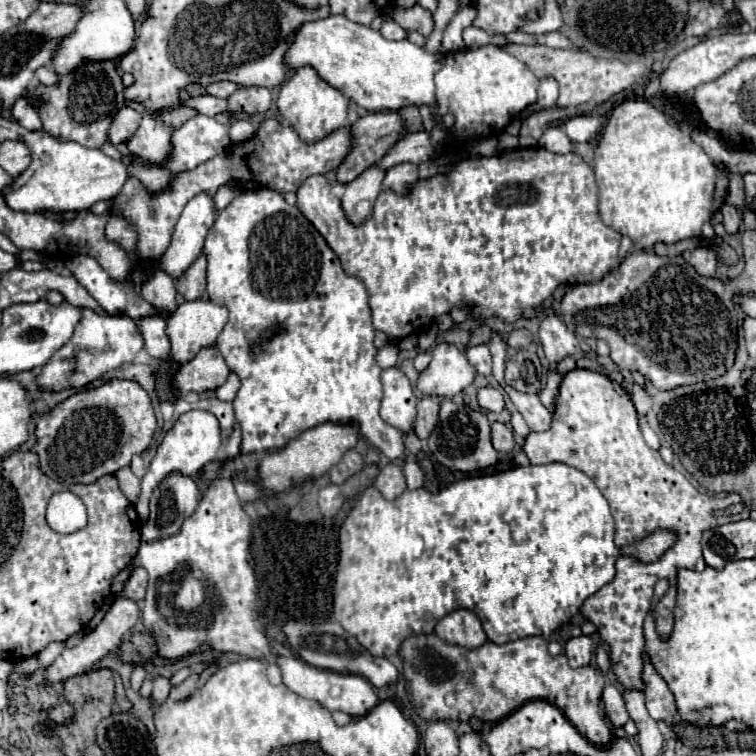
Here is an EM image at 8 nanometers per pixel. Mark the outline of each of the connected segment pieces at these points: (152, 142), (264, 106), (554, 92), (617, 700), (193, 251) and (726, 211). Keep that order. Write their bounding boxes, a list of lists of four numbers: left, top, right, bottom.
[[125,100,170,163],[228,87,272,113],[538,77,558,109],[602,685,630,727],[160,195,216,281],[720,203,740,235]]

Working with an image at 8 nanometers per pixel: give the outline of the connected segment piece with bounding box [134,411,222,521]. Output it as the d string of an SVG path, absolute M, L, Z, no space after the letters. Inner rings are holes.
M188 411L184 413L176 423L174 427L166 433L162 445L158 447L142 483L140 483L140 495L134 503L138 515L142 521L148 519L148 501L150 501L150 495L154 491L154 487L158 487L158 483L162 483L162 479L166 479L166 475L170 475L170 471L178 471L182 475L194 475L198 473L206 463L214 461L220 453L220 427L218 427L218 419L208 413L208 411Z

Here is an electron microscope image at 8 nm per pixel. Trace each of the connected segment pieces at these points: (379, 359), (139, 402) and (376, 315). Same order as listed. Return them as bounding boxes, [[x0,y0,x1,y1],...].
[[376,343,398,369],[36,379,156,483],[296,147,622,341]]

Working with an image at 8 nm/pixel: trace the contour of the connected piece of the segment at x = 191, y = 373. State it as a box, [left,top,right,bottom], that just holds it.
[176,347,230,393]

